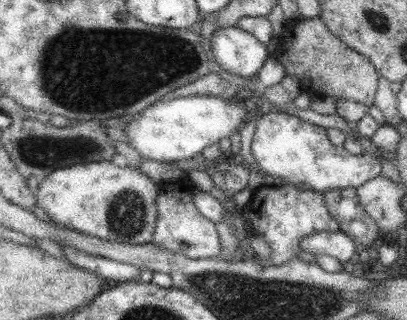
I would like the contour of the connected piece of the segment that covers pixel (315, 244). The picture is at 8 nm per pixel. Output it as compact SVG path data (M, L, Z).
M341 230L335 232L320 231L305 236L299 247L313 255L326 254L336 258L341 264L346 264L359 248Z

